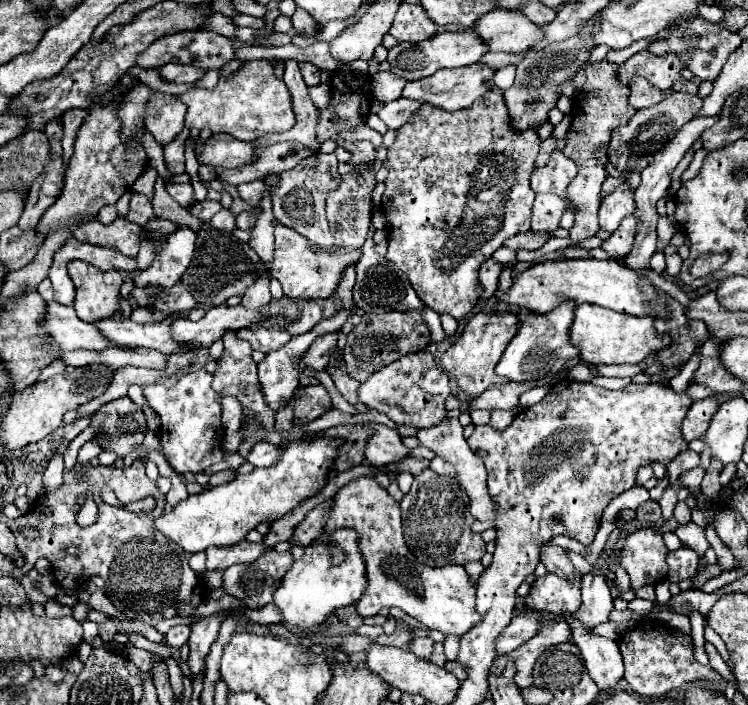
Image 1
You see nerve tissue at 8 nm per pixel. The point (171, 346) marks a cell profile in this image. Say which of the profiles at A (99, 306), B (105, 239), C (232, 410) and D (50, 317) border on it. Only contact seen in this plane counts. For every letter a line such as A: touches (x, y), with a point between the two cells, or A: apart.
A: touches (103, 318)
B: apart
C: apart
D: touches (103, 335)

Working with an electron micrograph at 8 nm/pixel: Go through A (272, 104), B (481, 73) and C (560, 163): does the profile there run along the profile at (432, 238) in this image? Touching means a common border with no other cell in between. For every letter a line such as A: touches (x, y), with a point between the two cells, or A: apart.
A: apart
B: touches (460, 107)
C: touches (530, 182)

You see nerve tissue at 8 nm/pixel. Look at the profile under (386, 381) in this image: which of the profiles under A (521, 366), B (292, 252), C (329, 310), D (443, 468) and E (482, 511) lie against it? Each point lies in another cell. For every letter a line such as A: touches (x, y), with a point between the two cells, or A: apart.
A: apart
B: apart
C: apart
D: apart
E: touches (433, 426)

